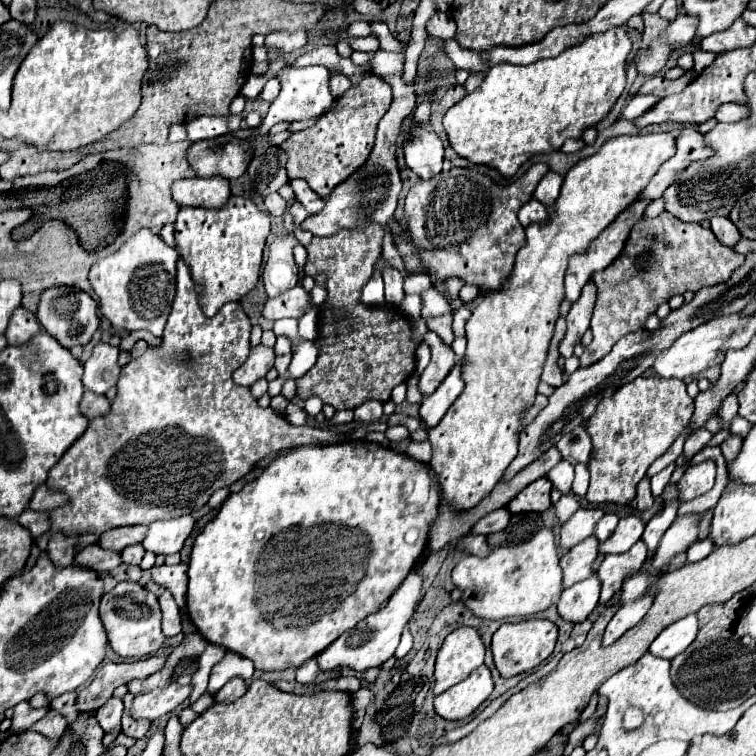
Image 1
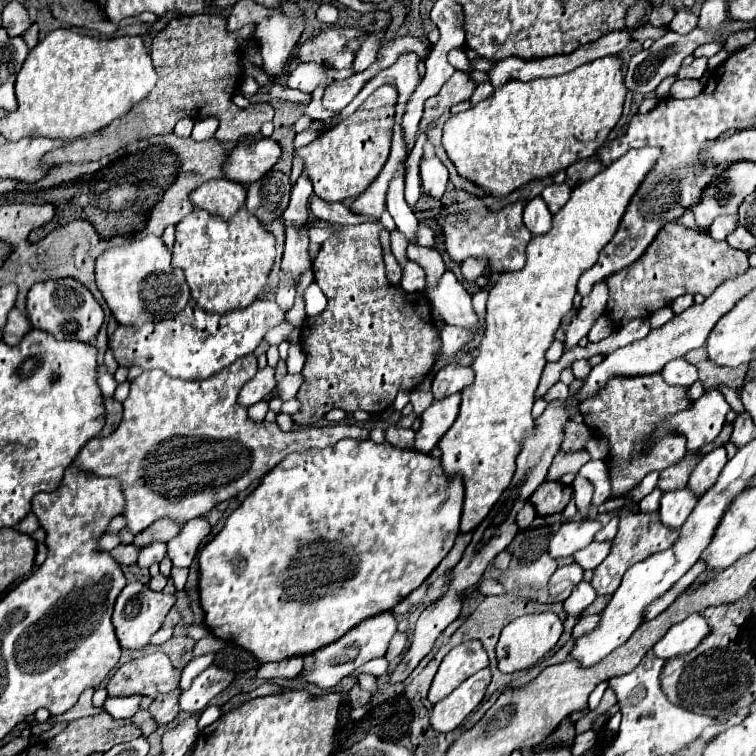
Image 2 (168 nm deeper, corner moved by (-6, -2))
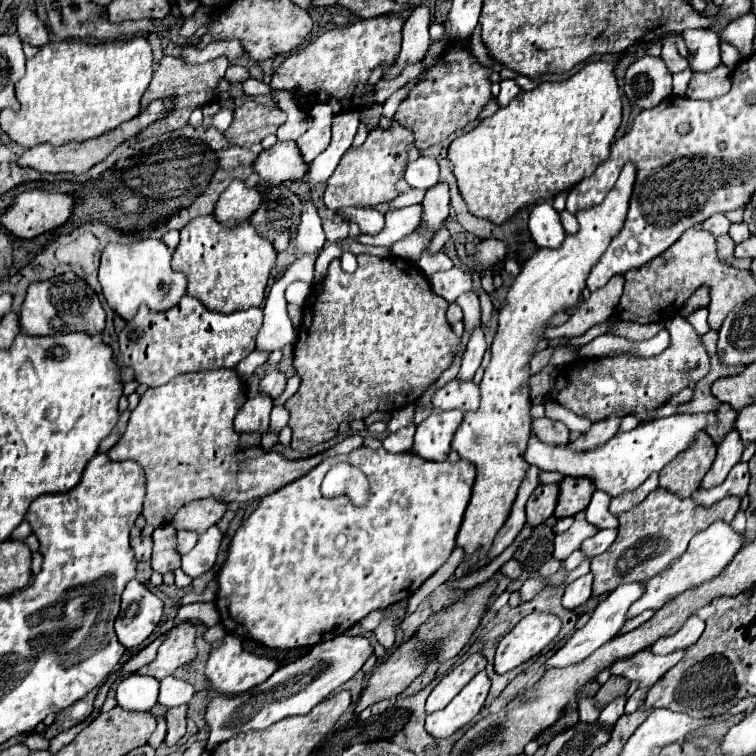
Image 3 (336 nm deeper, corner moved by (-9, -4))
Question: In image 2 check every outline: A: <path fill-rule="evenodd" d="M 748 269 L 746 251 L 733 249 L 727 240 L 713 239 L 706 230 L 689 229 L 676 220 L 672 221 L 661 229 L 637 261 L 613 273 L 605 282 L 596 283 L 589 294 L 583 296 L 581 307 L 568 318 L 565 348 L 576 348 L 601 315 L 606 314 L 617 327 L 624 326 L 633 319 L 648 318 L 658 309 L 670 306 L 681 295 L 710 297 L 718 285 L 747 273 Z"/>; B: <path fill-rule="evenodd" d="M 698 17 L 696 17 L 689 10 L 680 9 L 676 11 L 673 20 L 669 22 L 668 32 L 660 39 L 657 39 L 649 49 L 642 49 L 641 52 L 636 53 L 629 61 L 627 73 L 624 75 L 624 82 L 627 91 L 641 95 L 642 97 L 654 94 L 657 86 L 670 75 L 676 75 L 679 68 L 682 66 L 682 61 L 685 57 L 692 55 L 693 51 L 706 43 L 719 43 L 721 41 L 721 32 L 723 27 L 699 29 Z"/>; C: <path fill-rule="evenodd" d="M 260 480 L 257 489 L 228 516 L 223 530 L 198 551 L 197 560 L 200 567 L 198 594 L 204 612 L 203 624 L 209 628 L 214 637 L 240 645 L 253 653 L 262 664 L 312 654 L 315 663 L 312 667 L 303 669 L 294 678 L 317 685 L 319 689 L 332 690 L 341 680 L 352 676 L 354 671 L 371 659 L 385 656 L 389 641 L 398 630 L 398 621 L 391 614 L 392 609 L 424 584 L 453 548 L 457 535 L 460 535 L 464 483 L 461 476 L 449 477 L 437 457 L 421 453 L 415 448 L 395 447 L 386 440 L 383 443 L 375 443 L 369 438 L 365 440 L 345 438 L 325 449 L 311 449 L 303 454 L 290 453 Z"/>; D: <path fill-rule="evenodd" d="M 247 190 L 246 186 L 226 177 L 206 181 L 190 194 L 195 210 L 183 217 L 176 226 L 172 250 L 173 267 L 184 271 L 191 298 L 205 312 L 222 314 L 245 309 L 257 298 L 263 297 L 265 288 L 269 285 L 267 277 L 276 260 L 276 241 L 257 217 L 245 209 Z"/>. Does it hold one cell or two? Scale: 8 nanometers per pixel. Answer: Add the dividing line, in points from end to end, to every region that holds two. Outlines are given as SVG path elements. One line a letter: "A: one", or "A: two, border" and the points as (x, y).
A: two, border (605, 282), (608, 294), (604, 313)
B: two, border (696, 28), (685, 34), (669, 30)
C: two, border (390, 612), (380, 612), (375, 616), (362, 620), (344, 635), (318, 648), (312, 654)
D: two, border (243, 206), (226, 219), (223, 216), (211, 214), (204, 208), (195, 208)

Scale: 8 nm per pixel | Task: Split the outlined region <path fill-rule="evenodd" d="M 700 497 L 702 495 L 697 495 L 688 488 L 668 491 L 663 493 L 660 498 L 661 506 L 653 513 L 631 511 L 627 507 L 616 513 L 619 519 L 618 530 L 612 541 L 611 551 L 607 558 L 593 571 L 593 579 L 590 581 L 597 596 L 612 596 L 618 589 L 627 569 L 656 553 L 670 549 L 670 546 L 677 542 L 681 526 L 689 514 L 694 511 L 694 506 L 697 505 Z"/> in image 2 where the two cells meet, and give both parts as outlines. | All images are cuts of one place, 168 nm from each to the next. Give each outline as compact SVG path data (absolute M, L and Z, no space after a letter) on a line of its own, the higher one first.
M681 489L663 493L660 498L660 516L666 528L681 528L689 514L694 511L694 506L702 495L697 495L692 489Z
M625 507L616 515L619 519L618 530L616 537L612 541L611 551L607 558L593 571L593 579L590 581L597 596L612 596L618 589L623 574L627 569L633 567L635 563L645 561L645 559L652 557L656 553L670 549L670 546L677 542L681 533L681 528L666 528L666 525L662 524L660 509L653 511L653 513L644 513L631 511Z

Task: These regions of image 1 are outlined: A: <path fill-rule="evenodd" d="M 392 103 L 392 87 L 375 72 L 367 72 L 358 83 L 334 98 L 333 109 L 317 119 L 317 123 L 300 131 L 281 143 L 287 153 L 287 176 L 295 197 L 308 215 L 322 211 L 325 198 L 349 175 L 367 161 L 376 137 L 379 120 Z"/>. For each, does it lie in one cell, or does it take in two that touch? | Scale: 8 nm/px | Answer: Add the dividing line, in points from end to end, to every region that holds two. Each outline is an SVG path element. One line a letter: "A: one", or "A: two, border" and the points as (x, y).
A: two, border (290, 180), (298, 177), (302, 178), (324, 199)

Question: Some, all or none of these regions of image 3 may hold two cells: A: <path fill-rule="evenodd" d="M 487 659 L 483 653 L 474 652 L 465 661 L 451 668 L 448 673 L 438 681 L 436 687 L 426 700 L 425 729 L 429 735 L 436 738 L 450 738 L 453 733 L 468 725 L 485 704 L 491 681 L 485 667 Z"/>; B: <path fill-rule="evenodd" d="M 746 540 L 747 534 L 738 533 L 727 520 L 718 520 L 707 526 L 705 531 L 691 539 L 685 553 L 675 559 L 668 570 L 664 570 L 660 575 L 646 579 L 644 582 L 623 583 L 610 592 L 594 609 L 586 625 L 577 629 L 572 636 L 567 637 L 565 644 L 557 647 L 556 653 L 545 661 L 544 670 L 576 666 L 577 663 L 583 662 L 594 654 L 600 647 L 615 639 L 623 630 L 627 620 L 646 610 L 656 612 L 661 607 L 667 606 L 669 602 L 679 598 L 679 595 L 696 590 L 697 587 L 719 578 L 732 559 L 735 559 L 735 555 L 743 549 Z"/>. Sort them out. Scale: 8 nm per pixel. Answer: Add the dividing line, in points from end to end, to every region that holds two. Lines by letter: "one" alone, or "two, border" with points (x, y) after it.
A: two, border (484, 670), (480, 670), (442, 708), (427, 714)
B: two, border (643, 582), (645, 587), (643, 595), (627, 609), (627, 619)

